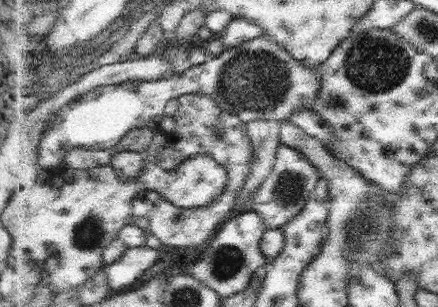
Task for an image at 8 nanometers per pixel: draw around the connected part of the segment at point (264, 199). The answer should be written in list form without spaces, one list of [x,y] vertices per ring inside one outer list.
[[[283,143],[278,152],[274,171],[254,195],[252,210],[265,217],[268,230],[284,228],[289,221],[306,209],[306,205],[314,197],[314,191],[321,179],[321,169],[314,160],[310,159],[302,150]]]

